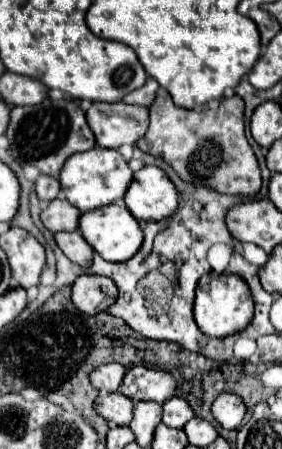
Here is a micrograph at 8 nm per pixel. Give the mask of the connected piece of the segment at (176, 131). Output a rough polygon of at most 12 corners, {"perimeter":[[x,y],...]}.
{"perimeter":[[159,88],[143,152],[187,184],[257,196],[239,96],[175,106]]}

